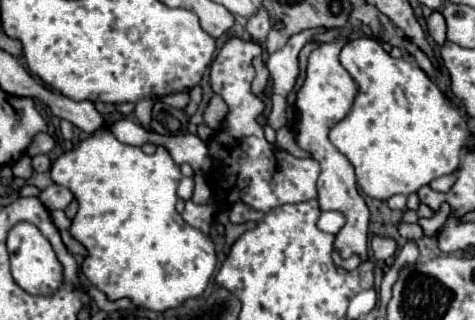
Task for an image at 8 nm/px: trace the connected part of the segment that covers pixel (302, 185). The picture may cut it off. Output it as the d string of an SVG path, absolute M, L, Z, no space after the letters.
M229 37L225 45L219 49L217 57L211 63L209 85L221 95L229 107L221 127L209 139L209 157L213 159L215 171L207 175L213 197L205 205L185 203L185 223L203 231L205 235L211 231L215 215L221 209L229 209L237 201L243 201L251 209L269 211L285 203L301 203L317 197L315 181L319 177L319 163L315 159L297 159L289 151L277 147L277 143L269 143L265 139L263 125L257 121L265 111L265 101L251 91L253 81L253 57L261 55L263 47L255 41L245 41L239 37Z

